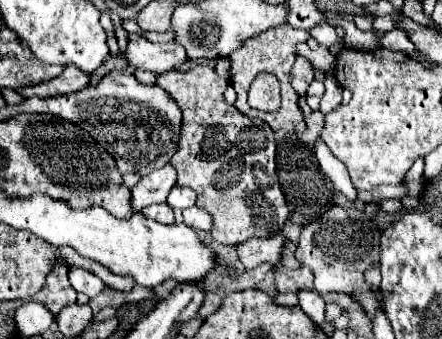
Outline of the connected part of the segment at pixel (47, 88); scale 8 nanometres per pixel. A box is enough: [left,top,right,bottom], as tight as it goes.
[19,66,89,98]

